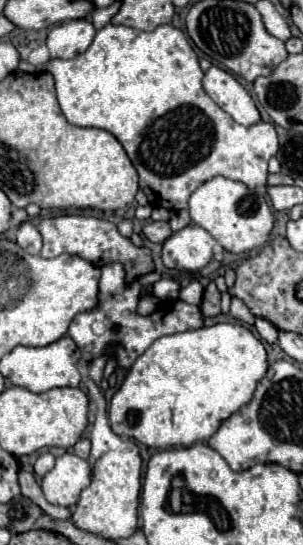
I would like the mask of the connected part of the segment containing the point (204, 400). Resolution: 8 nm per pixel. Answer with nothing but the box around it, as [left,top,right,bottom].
[110,324,270,448]

